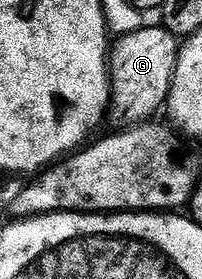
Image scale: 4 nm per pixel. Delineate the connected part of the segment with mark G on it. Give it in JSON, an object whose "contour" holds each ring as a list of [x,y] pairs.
{"contour":[[[144,26],[141,30],[137,30],[133,34],[129,34],[128,36],[120,36],[118,39],[114,41],[113,47],[109,52],[109,71],[111,73],[111,103],[109,105],[109,120],[112,120],[113,123],[119,124],[120,129],[130,128],[133,124],[141,124],[152,119],[151,116],[155,111],[162,109],[167,102],[167,95],[171,93],[171,79],[173,78],[173,74],[175,73],[175,67],[177,66],[177,62],[179,61],[179,50],[181,47],[180,37],[175,36],[170,32],[169,29],[164,26],[157,26],[157,28],[151,28],[151,26]]]}

